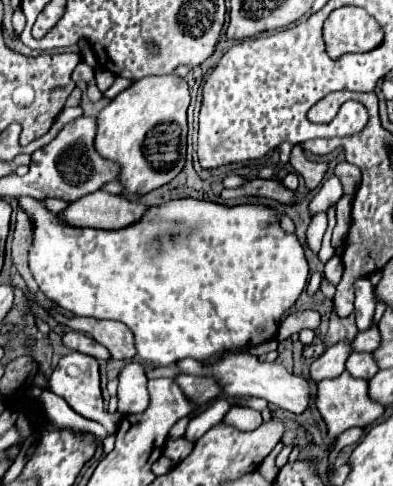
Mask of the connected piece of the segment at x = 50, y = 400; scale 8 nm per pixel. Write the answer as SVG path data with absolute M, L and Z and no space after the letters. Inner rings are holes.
M43 391L41 395L41 407L47 415L47 419L51 419L55 425L65 427L65 429L77 429L77 431L89 431L93 435L97 435L99 439L105 439L109 433L105 431L103 425L99 425L97 421L89 421L81 415L77 415L59 395L55 395L53 391Z

